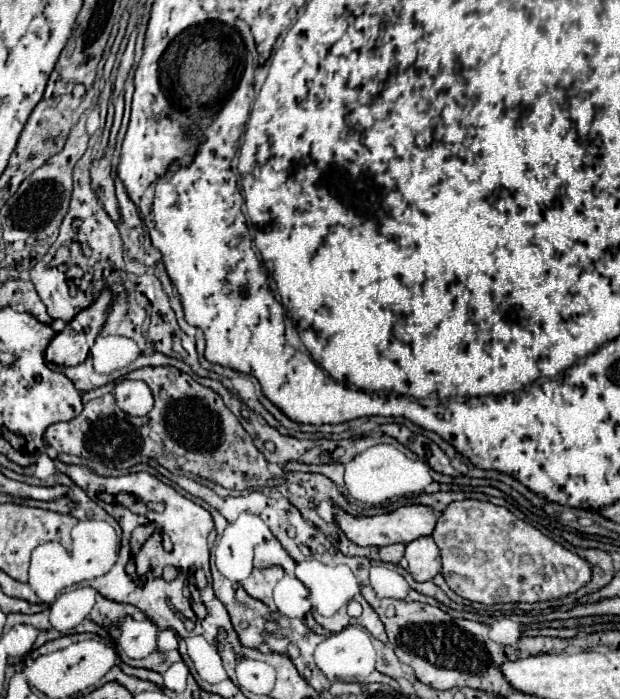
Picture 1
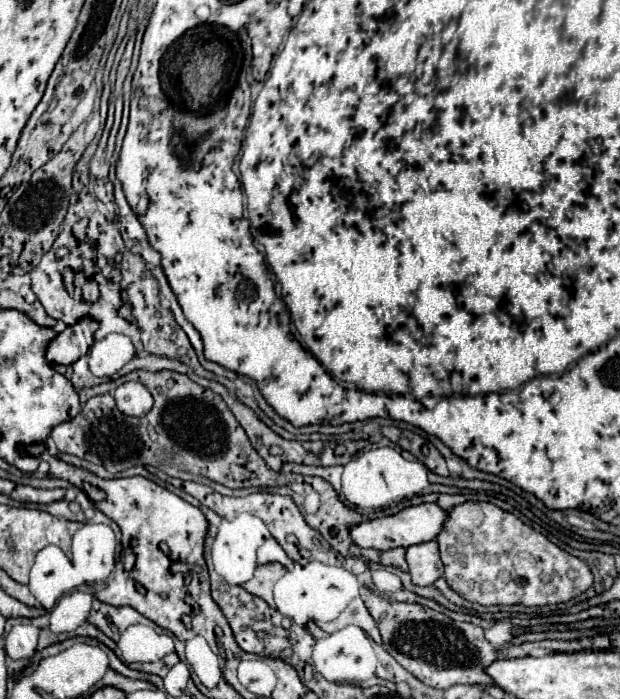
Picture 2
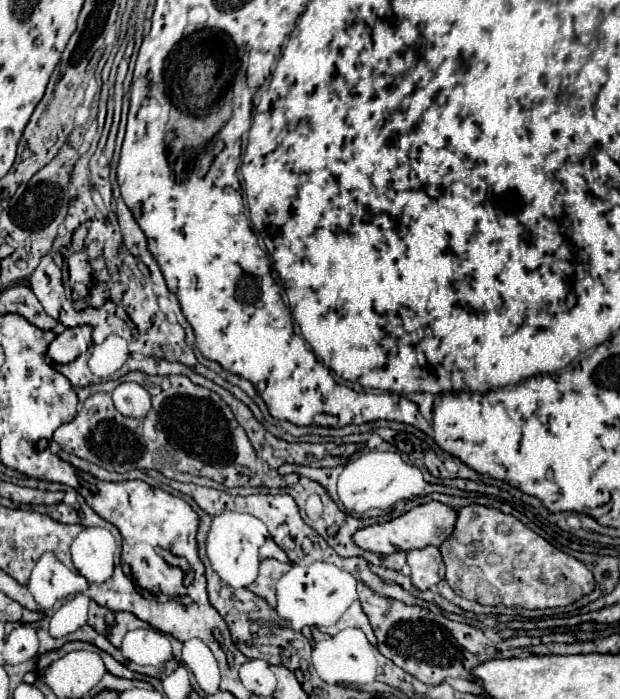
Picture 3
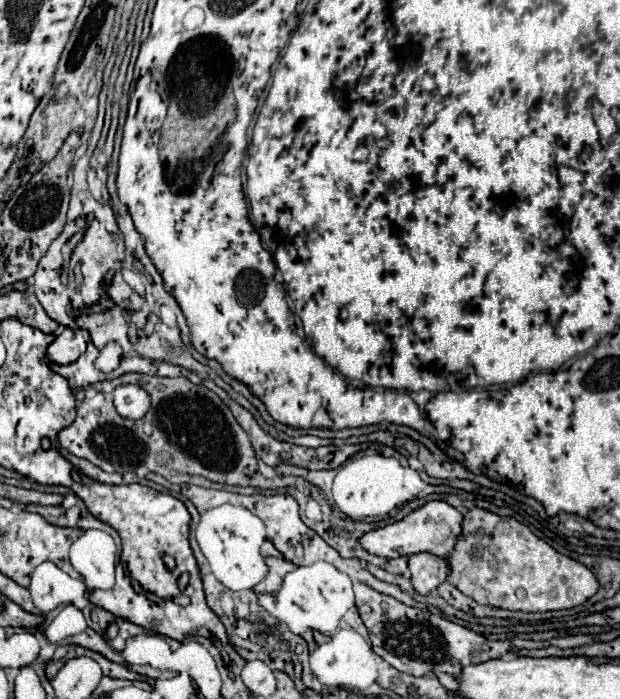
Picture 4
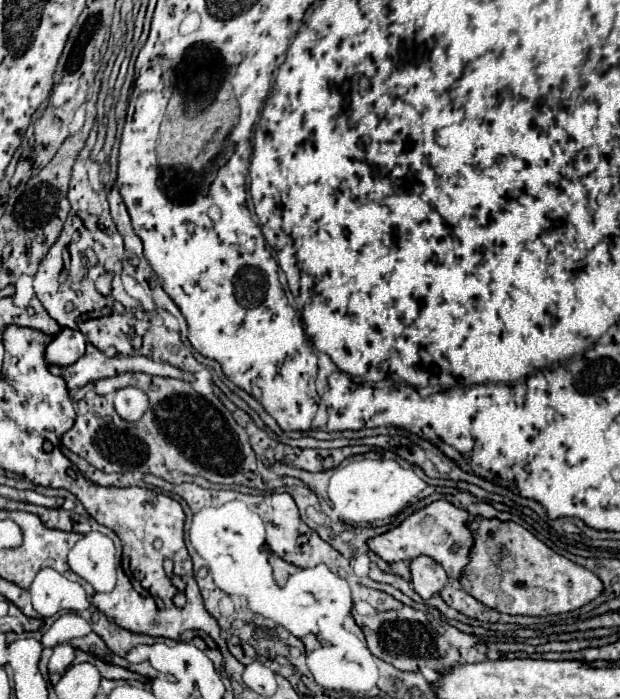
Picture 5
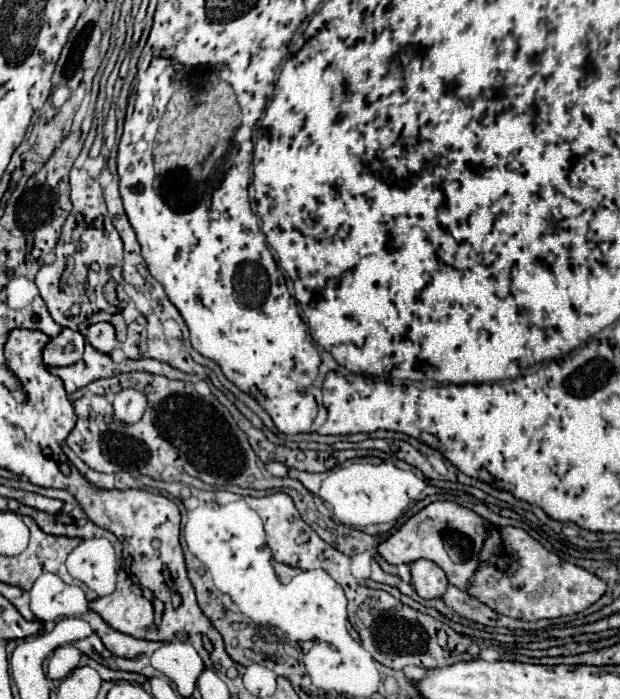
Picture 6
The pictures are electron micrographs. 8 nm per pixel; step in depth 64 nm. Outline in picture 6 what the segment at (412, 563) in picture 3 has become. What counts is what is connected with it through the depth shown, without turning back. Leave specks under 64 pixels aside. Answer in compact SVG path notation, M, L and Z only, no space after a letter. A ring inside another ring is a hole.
M418 560L412 564L412 586L420 598L442 598L448 586L448 578L434 562Z

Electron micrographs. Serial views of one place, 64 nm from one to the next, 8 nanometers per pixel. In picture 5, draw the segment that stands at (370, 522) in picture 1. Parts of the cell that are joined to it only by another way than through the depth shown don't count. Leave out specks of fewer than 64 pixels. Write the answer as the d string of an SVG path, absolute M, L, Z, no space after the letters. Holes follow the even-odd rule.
M436 500L426 508L410 514L400 526L368 540L370 550L376 552L386 562L400 562L400 560L410 562L426 554L432 560L436 560L446 570L448 578L454 582L460 580L466 564L470 562L468 552L472 550L472 544L474 544L474 534L470 530L470 512L456 508L448 500Z

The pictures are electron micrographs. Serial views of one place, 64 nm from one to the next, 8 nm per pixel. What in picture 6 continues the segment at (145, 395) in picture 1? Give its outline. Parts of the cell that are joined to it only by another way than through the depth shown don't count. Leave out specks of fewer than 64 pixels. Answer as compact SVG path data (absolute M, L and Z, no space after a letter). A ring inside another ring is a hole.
M122 390L114 396L114 416L124 424L134 424L146 410L146 396L138 390Z

